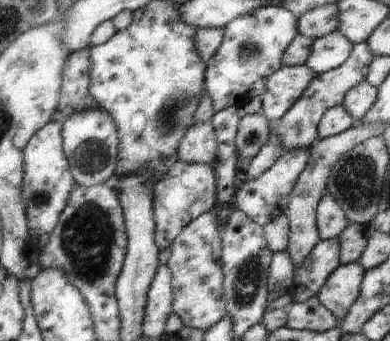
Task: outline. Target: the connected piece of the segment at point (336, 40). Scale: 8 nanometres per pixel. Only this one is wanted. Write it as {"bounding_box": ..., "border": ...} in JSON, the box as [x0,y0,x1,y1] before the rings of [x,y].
{"bounding_box":[305,30,354,75],"border":[[[336,30],[314,40],[305,64],[320,75],[340,67],[350,57],[352,49],[354,44],[342,35],[342,31]]]}

